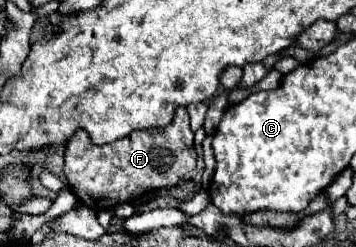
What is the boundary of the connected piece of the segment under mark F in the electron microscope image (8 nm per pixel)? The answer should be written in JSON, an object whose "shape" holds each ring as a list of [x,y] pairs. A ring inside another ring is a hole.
{"shape":[[[185,107],[177,109],[177,115],[173,121],[163,129],[149,129],[149,131],[131,131],[127,137],[107,143],[107,145],[93,145],[89,141],[89,135],[85,131],[77,131],[65,149],[65,177],[69,183],[69,189],[75,193],[75,197],[89,207],[91,211],[107,211],[115,209],[119,203],[135,201],[155,189],[163,187],[175,187],[179,181],[185,179],[187,173],[195,169],[195,145],[193,145],[193,131],[189,129],[189,115]]]}

